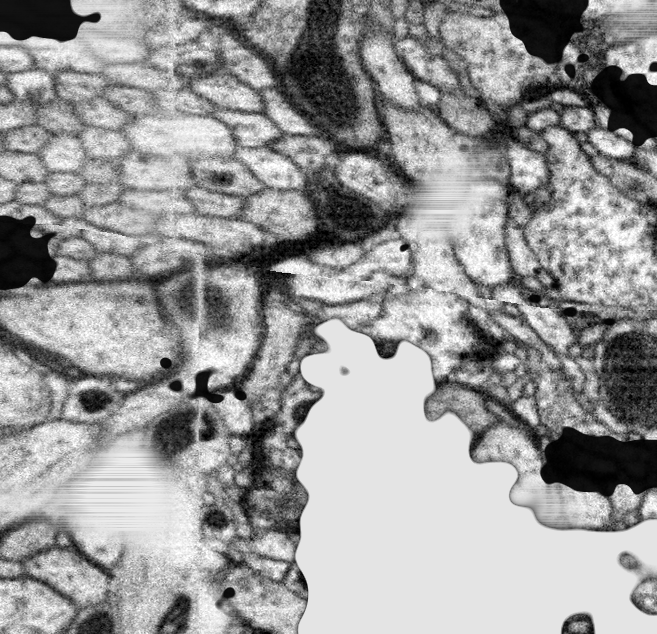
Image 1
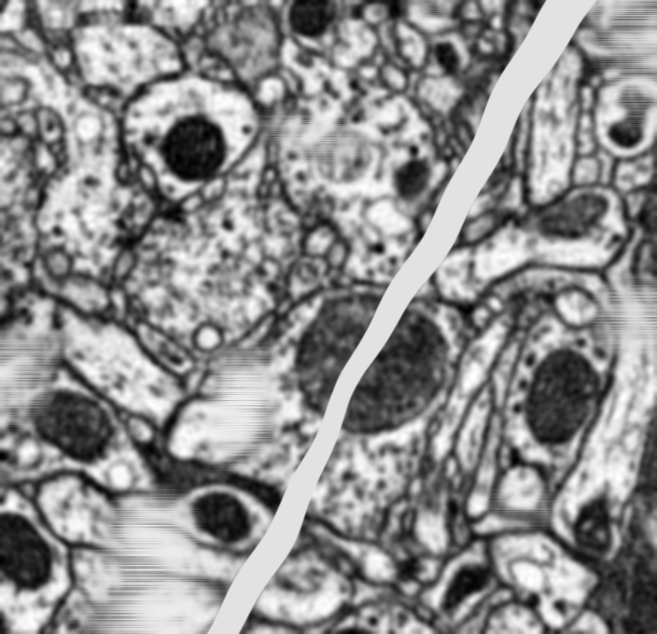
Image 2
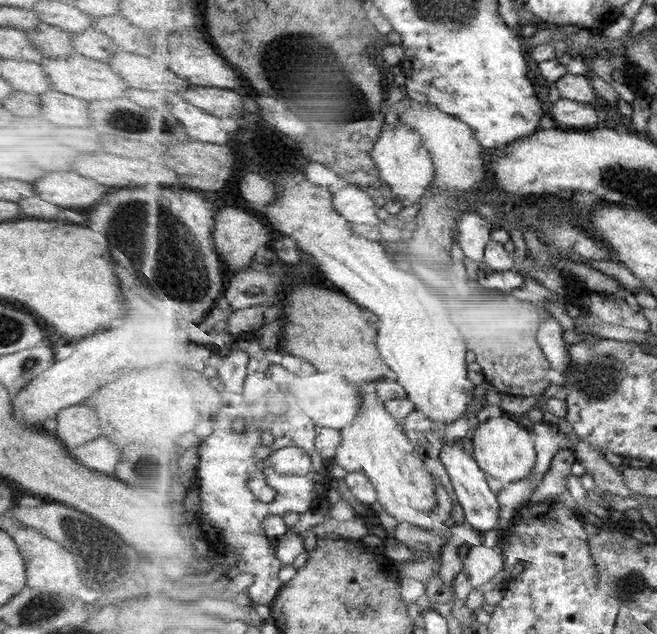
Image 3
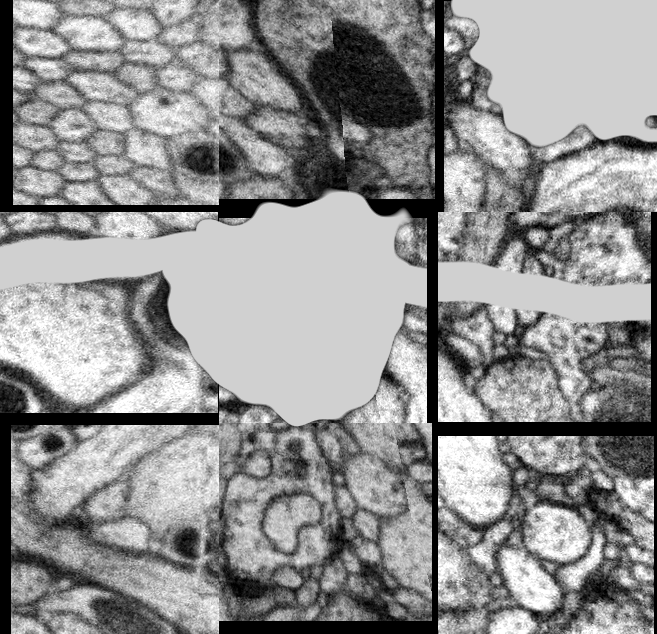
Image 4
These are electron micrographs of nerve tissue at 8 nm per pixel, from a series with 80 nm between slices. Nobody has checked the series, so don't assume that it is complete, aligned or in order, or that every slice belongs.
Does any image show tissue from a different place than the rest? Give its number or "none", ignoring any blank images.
2

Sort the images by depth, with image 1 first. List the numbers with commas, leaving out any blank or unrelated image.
1, 4, 3

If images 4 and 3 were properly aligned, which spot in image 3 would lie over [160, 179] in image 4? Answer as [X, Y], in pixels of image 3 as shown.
[93, 141]

